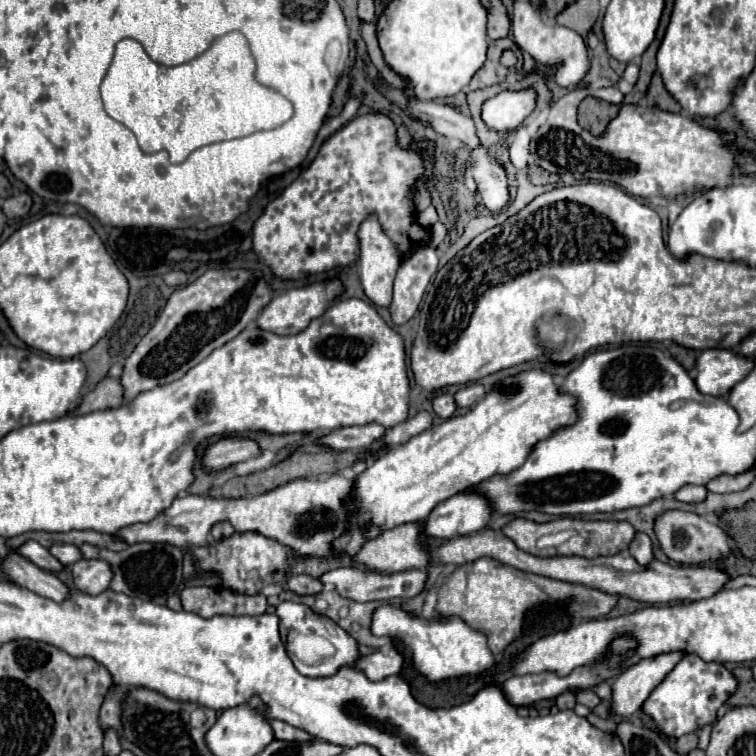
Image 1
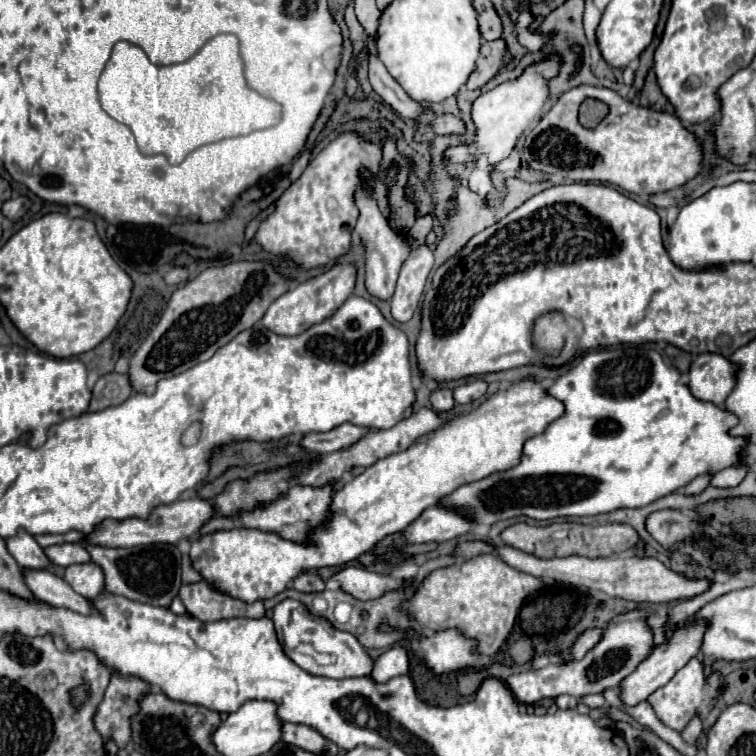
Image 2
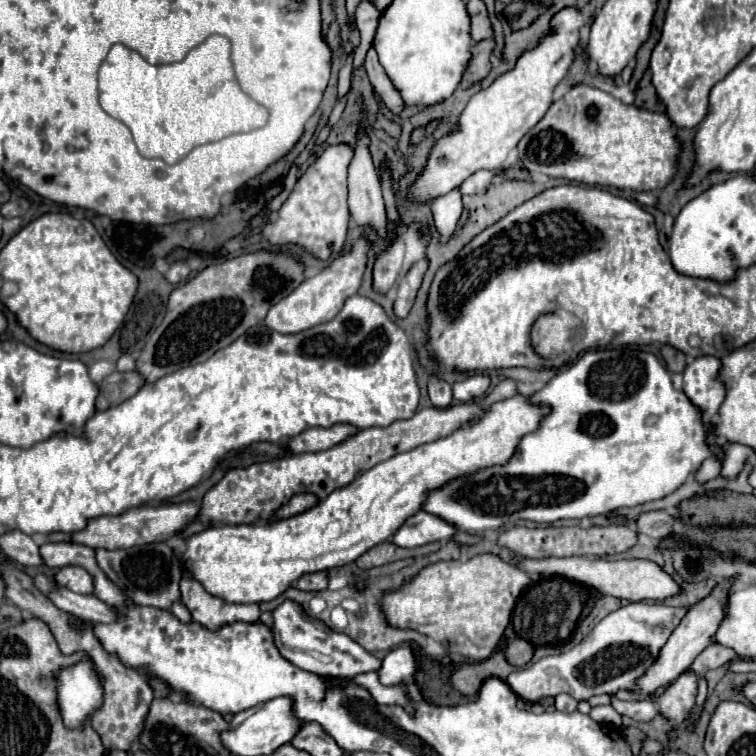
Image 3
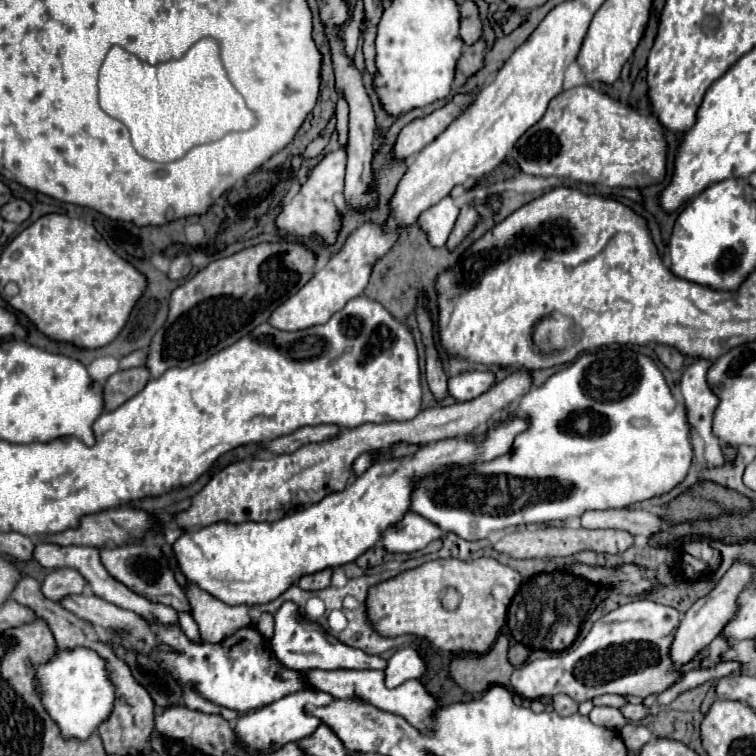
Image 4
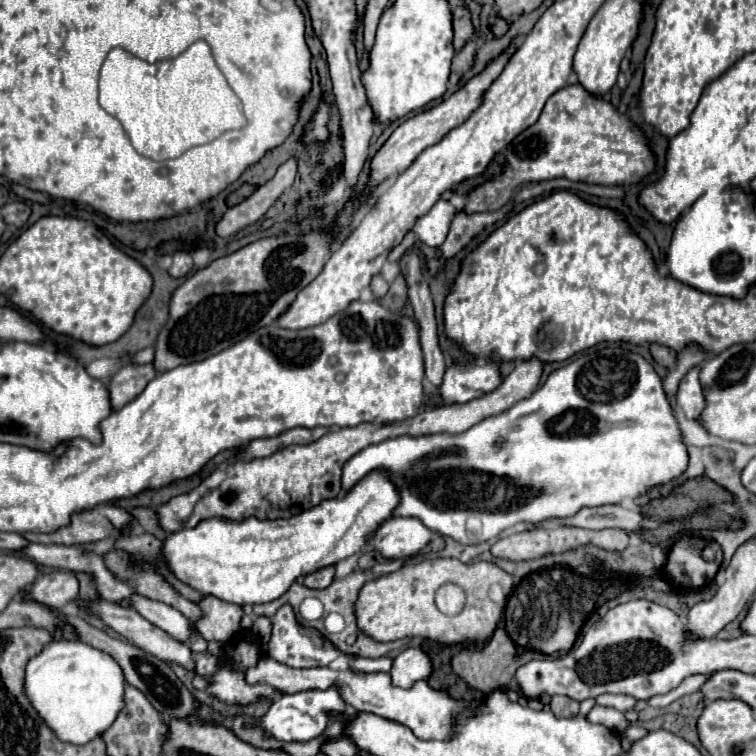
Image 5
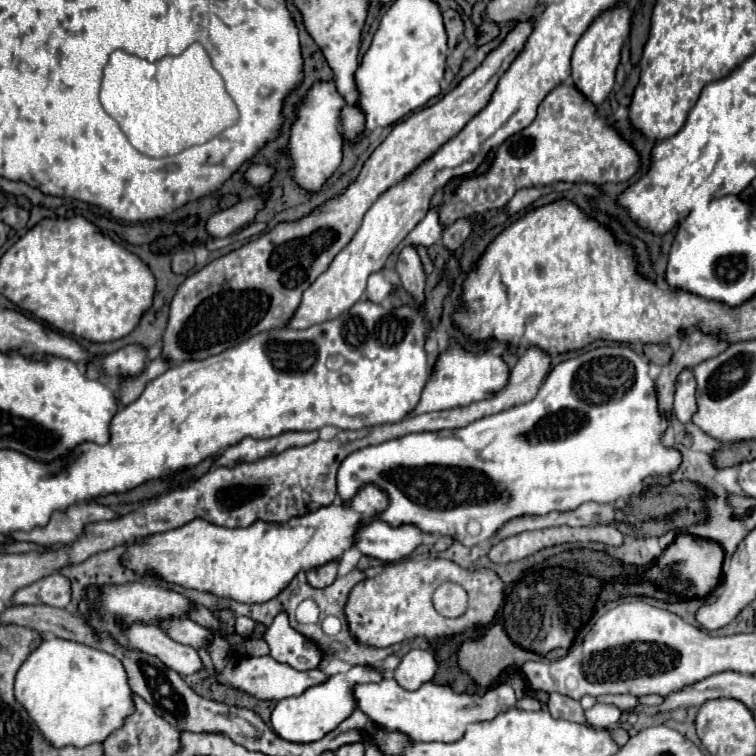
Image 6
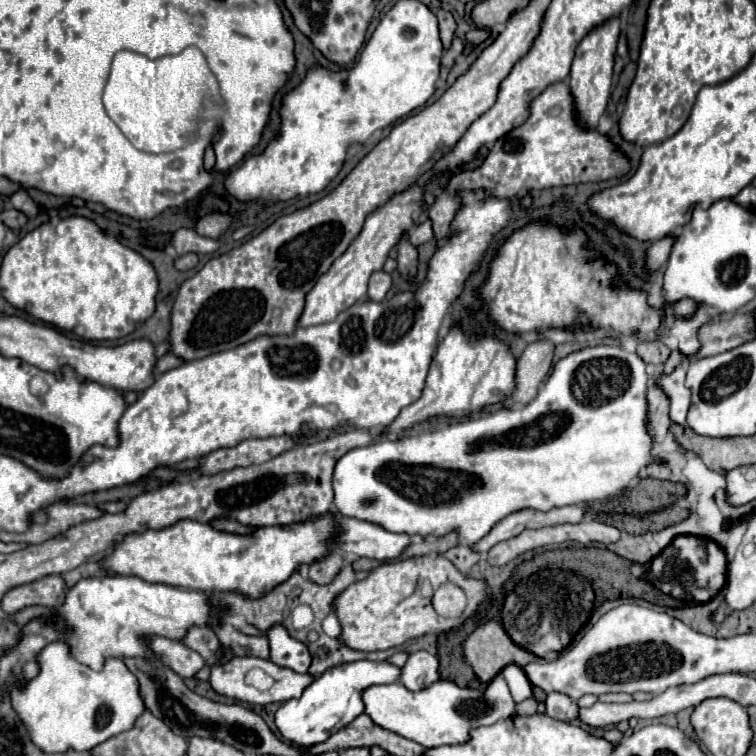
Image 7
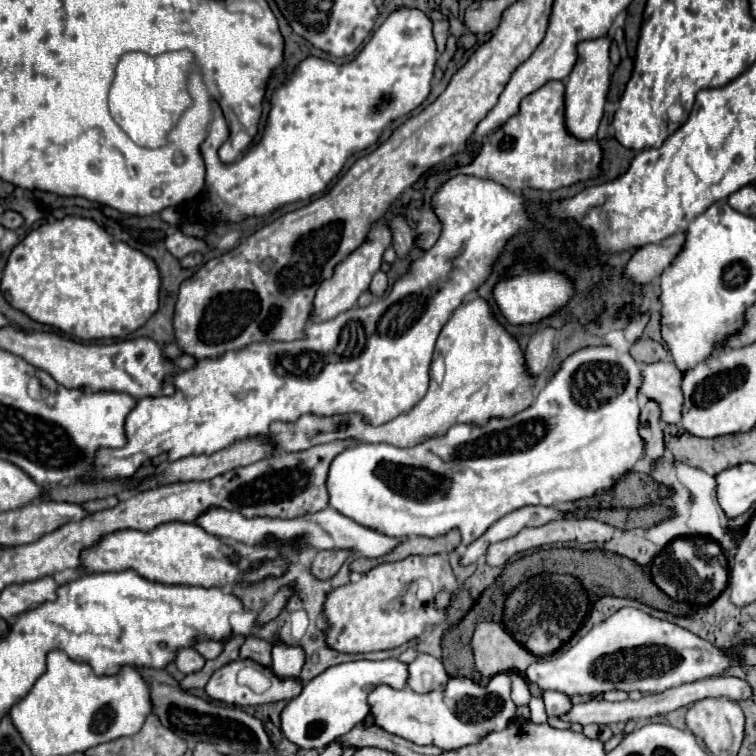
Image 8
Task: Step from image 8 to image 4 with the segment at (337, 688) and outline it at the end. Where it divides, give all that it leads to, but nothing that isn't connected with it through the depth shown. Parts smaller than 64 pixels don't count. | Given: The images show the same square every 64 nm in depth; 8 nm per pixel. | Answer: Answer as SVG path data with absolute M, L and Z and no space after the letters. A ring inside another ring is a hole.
M302 690L302 692L296 692L296 694L288 694L272 704L266 704L258 710L250 710L242 716L236 718L236 726L234 726L234 732L236 732L236 738L238 742L242 744L244 752L276 752L278 748L282 748L284 744L288 742L298 742L306 736L310 736L320 720L314 718L314 716L306 716L302 712L302 708L306 704L314 704L314 706L326 706L334 700L334 696L326 694L326 692L318 692L318 690Z

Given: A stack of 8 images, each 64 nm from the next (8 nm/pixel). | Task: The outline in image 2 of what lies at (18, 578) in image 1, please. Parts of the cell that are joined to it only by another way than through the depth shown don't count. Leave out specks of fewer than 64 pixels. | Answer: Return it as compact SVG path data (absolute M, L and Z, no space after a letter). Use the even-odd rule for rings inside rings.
M22 570L24 572L24 582L28 584L30 592L42 600L48 602L52 606L62 606L62 608L70 608L78 614L90 614L90 602L76 594L66 580L58 578L56 574L48 572L48 570Z

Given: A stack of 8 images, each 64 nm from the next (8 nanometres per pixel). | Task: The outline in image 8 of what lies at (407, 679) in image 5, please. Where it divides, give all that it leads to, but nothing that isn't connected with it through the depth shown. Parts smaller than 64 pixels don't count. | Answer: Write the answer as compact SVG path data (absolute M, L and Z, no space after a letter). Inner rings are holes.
M418 654L414 662L408 664L408 680L406 686L414 692L430 692L438 690L448 682L448 674L438 658L430 654Z

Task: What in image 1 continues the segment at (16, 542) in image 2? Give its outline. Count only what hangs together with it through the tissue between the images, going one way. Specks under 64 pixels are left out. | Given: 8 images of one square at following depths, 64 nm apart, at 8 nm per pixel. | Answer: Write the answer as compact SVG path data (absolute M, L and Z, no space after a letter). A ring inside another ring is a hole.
M26 542L26 544L22 544L20 548L18 548L18 552L22 554L22 556L26 556L30 562L34 562L36 566L40 566L42 570L46 570L46 572L60 572L60 570L64 570L64 564L60 564L44 546L40 546L38 542Z

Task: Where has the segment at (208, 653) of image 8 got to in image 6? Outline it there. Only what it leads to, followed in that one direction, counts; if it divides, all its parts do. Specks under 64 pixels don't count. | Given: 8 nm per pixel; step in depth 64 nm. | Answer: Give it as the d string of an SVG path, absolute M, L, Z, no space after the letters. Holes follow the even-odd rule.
M172 620L172 624L168 624L168 632L166 632L172 640L180 642L180 644L190 644L192 648L202 648L208 646L212 642L212 632L198 626L196 622L188 620Z

